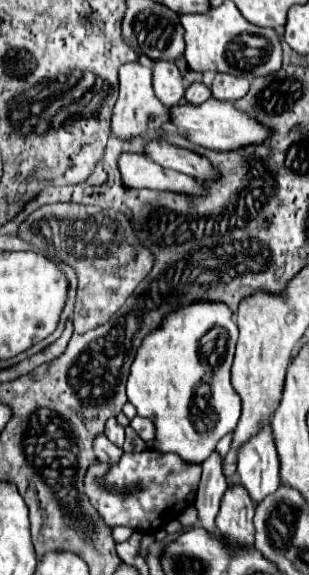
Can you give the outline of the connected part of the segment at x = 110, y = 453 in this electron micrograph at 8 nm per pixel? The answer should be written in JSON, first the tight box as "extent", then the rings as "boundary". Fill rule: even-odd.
{"extent":[93,433,123,463],"boundary":[[[99,433],[93,441],[93,451],[97,455],[99,461],[107,461],[107,463],[117,463],[119,461],[119,455],[123,453],[123,449],[119,449],[117,445],[113,445],[105,433]]]}

